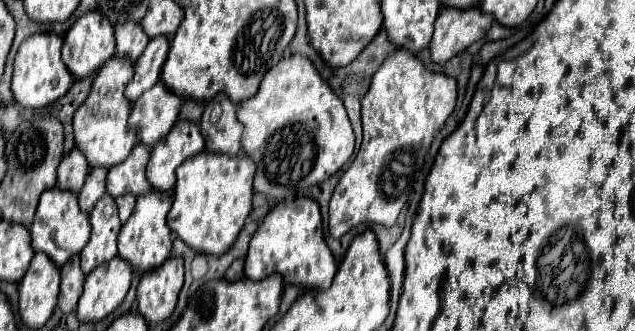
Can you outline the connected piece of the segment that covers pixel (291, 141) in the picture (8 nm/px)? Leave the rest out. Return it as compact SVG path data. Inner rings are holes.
M300 54L282 58L278 66L274 66L274 70L266 72L266 78L262 80L256 96L240 104L238 120L244 124L242 148L256 162L254 192L264 194L268 200L280 202L296 198L300 186L310 188L328 180L350 160L354 152L354 132L342 100L320 78L312 62Z

